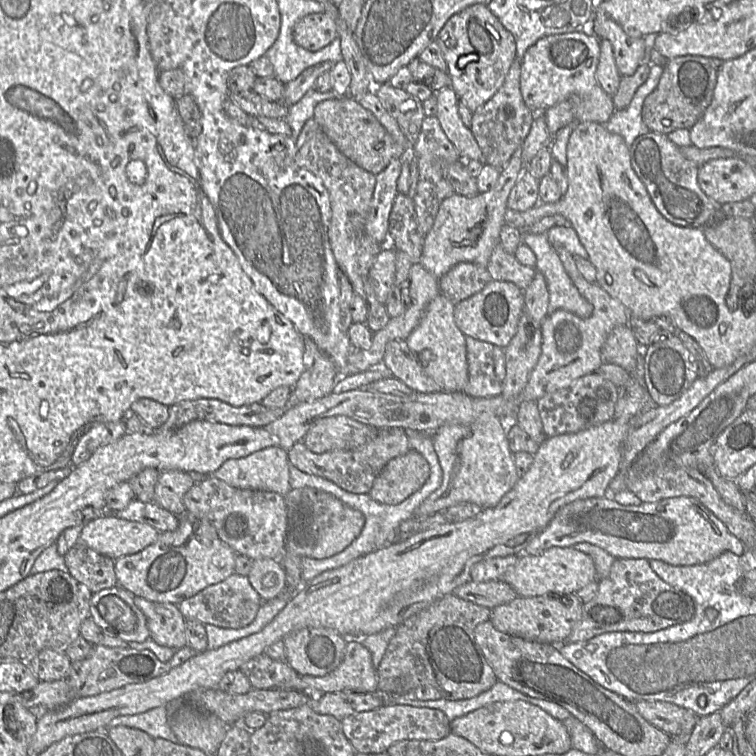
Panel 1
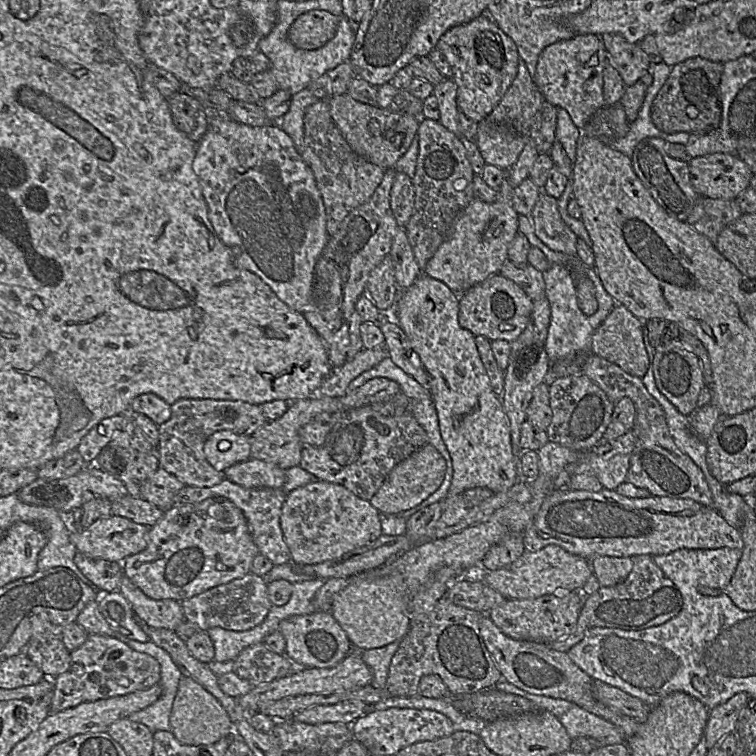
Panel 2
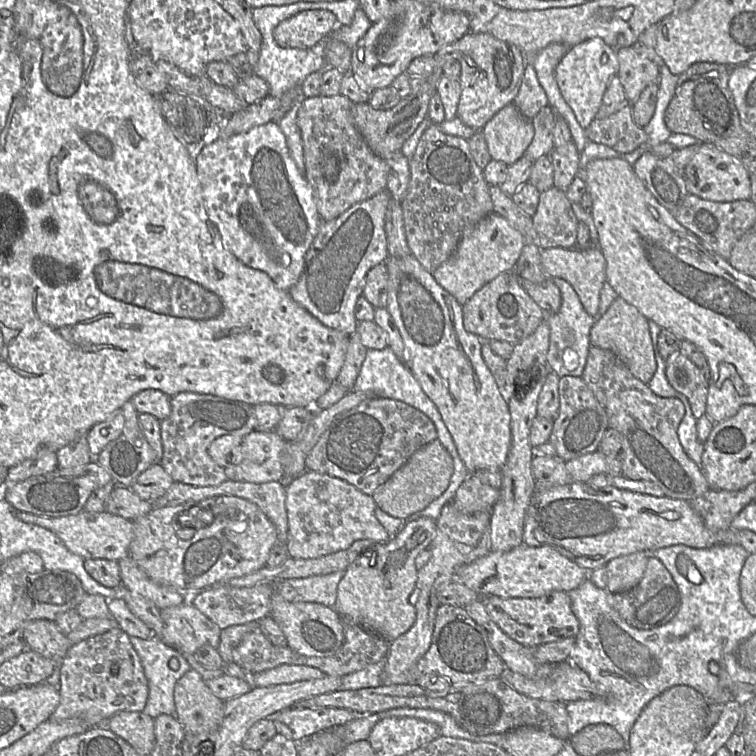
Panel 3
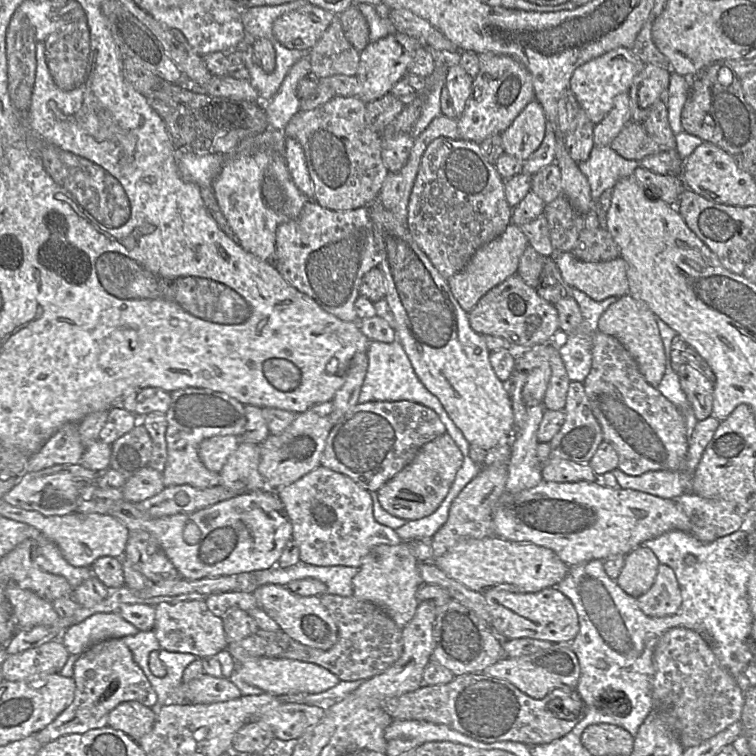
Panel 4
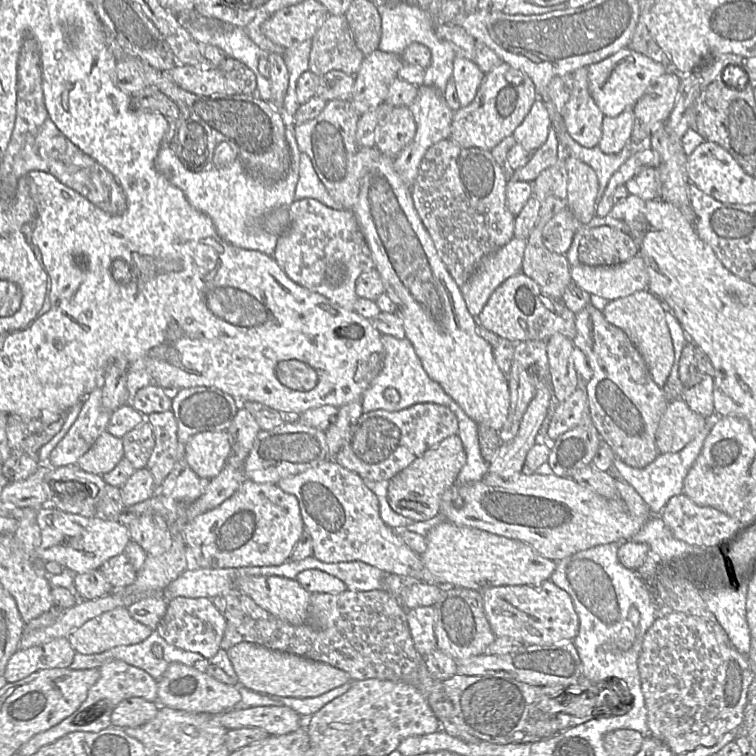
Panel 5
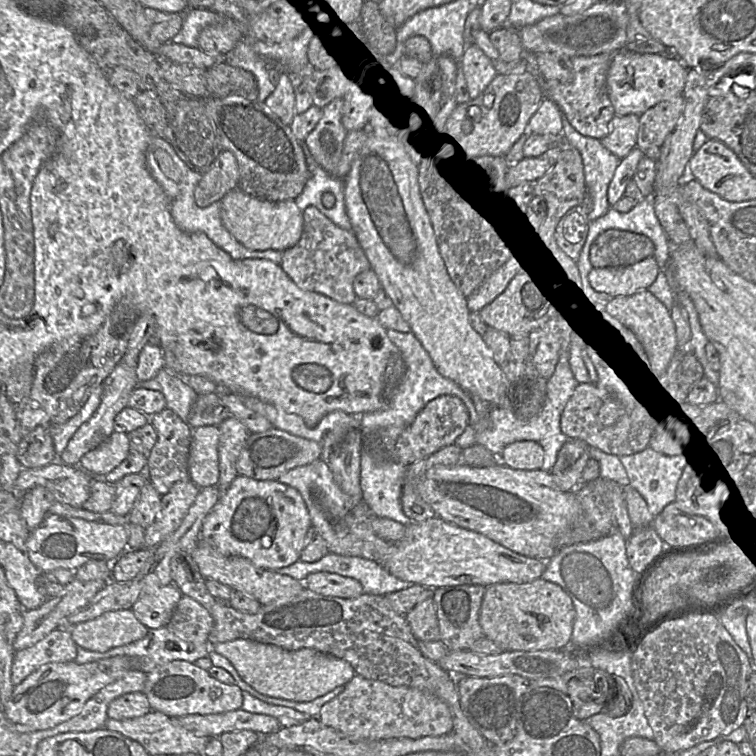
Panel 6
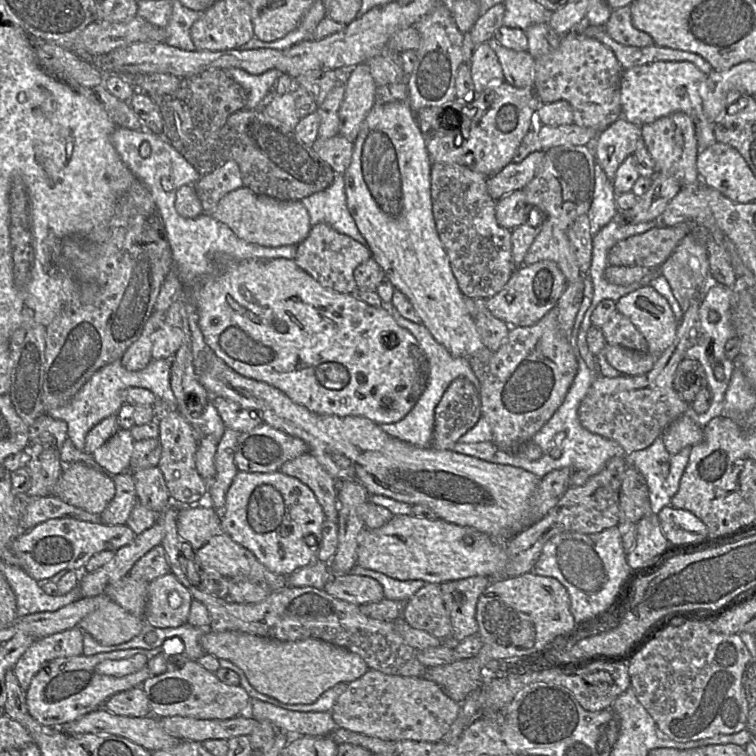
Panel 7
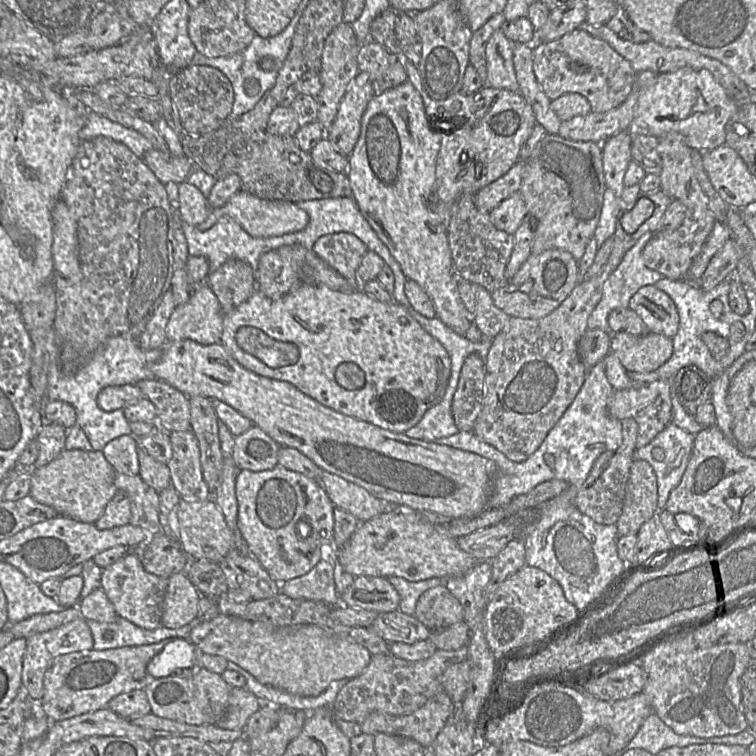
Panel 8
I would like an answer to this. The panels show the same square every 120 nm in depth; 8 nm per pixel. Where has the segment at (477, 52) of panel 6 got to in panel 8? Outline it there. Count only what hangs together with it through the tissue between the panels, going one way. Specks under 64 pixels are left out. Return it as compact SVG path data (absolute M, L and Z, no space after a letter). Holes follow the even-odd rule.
M500 28L489 38L484 56L487 67L485 86L519 92L513 64L513 44Z

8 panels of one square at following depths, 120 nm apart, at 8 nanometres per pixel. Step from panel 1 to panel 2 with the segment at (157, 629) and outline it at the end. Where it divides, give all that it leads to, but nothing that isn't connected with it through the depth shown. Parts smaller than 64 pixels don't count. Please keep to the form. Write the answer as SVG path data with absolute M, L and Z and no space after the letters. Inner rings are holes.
M124 574L118 591L127 599L134 613L150 627L175 631L185 620L180 602L150 598Z

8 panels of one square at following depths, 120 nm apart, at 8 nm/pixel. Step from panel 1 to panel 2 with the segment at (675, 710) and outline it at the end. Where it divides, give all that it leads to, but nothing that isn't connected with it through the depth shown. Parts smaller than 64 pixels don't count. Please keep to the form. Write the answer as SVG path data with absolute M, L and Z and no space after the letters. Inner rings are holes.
M594 681L593 694L604 705L613 708L639 723L647 720L651 706L623 690L601 681Z

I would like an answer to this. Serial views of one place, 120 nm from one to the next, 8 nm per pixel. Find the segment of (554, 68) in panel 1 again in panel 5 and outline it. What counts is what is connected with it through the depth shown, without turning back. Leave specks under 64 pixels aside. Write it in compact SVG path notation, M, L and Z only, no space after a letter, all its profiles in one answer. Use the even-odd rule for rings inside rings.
M628 46L600 62L591 64L587 69L589 92L604 116L608 117L616 117L624 110L633 108L650 86L668 71L661 63Z

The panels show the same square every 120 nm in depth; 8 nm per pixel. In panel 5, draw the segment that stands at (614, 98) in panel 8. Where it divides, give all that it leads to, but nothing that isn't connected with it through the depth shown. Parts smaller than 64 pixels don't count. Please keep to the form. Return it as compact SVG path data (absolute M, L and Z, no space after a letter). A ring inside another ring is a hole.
M588 69L572 72L574 86L562 118L571 138L585 148L598 146L602 135L604 114L596 105L588 89Z

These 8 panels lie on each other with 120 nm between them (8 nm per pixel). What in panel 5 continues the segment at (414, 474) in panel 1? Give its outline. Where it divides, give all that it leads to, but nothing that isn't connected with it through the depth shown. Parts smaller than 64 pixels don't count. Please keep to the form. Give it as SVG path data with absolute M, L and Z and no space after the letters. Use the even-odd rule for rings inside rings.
M457 435L445 438L389 480L387 500L390 507L412 521L421 522L433 518L439 513L442 495L456 484L465 463L466 454L460 438Z

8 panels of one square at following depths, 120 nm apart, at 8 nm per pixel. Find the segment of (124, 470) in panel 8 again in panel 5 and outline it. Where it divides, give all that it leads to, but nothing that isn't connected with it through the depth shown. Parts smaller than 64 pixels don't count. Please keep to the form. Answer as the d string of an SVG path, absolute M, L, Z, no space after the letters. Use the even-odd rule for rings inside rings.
M105 431L78 459L76 465L85 472L102 476L113 470L123 456L122 439Z

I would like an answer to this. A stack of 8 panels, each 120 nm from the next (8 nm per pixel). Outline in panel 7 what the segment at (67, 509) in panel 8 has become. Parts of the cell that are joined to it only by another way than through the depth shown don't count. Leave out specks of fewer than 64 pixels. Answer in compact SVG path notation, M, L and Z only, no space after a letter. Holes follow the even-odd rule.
M83 462L66 465L52 494L64 502L100 515L115 496L112 476Z

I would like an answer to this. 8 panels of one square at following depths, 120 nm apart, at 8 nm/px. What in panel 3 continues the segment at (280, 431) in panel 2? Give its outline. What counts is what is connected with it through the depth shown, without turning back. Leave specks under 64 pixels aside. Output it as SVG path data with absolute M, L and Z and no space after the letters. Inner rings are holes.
M276 430L251 431L242 439L240 462L237 465L231 465L225 468L227 479L252 483L281 481L283 479L281 454L285 444L286 441Z

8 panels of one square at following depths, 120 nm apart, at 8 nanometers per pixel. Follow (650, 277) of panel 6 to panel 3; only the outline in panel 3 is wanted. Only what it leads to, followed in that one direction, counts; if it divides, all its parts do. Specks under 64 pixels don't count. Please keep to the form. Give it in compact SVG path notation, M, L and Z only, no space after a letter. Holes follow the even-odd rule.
M597 246L575 248L549 248L540 250L541 264L550 278L562 278L577 293L584 310L591 316L597 314L600 291L606 282L606 261Z

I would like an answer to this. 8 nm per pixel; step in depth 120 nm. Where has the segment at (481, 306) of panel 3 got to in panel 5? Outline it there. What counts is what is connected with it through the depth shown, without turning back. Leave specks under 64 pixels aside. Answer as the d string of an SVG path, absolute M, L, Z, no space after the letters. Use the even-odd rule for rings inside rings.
M521 272L494 290L476 320L487 330L514 344L529 340L547 341L556 333L573 340L576 334L575 314L561 300L545 294L534 280Z

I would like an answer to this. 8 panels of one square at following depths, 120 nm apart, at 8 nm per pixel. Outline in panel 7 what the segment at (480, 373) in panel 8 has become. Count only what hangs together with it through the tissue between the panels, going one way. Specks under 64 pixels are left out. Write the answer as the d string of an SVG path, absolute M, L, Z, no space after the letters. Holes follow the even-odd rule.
M456 378L446 389L434 411L430 447L450 450L481 417L480 391L467 378Z

